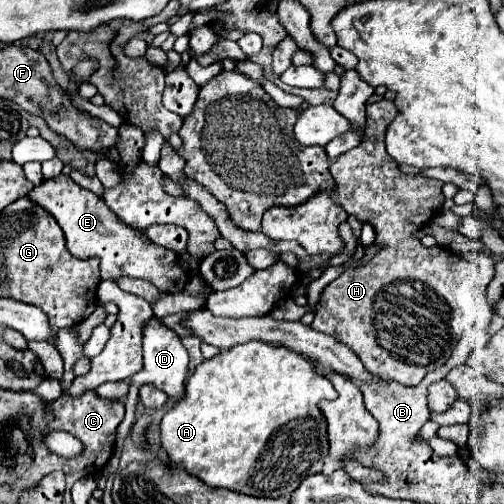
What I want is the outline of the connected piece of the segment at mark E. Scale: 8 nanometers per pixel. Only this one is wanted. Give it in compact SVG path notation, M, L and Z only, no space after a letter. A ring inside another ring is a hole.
M60 174L58 178L44 180L40 186L32 188L26 198L32 204L50 212L66 236L66 248L76 258L100 258L100 276L102 280L116 282L122 276L128 278L142 278L152 282L158 290L178 294L182 290L182 282L186 282L188 274L180 270L176 262L176 252L162 248L150 242L144 234L134 232L130 226L120 222L116 214L98 198L94 192L78 186L70 176ZM184 274L184 278L180 278Z

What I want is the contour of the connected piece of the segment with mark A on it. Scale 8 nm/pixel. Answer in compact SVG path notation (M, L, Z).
M252 340L240 346L234 346L230 350L222 350L218 356L204 360L200 366L196 366L194 374L186 380L186 394L180 402L174 404L174 408L170 408L160 424L160 432L162 432L162 448L168 452L170 460L176 466L182 466L188 474L198 476L202 482L216 486L216 488L230 488L234 492L242 492L248 496L260 496L260 498L278 498L278 496L290 496L302 482L302 478L306 478L308 474L316 474L322 472L322 464L324 458L328 456L328 424L326 418L318 406L320 400L324 398L338 398L338 392L334 390L332 382L328 382L328 378L324 374L320 374L316 370L316 362L306 358L304 354L290 350L286 346L272 346L268 342L262 340Z

